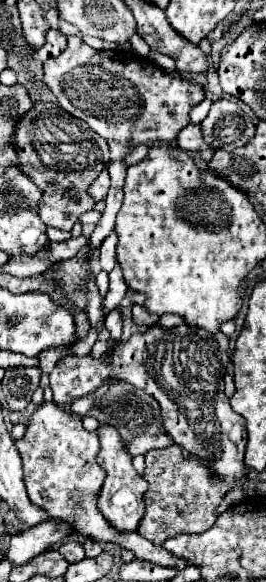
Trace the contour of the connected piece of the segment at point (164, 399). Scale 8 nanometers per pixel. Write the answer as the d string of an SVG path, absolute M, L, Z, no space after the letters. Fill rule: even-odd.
M185 323L169 331L151 325L143 333L133 333L127 341L115 343L109 351L109 361L105 355L95 359L93 355L79 357L67 353L51 373L51 389L55 403L71 403L85 397L109 377L143 389L159 401L163 427L183 453L207 457L219 475L235 481L245 477L245 425L241 415L231 409L229 397L223 393L223 375L227 365L229 337L221 331L209 335L209 331L201 331L201 327L189 327Z

